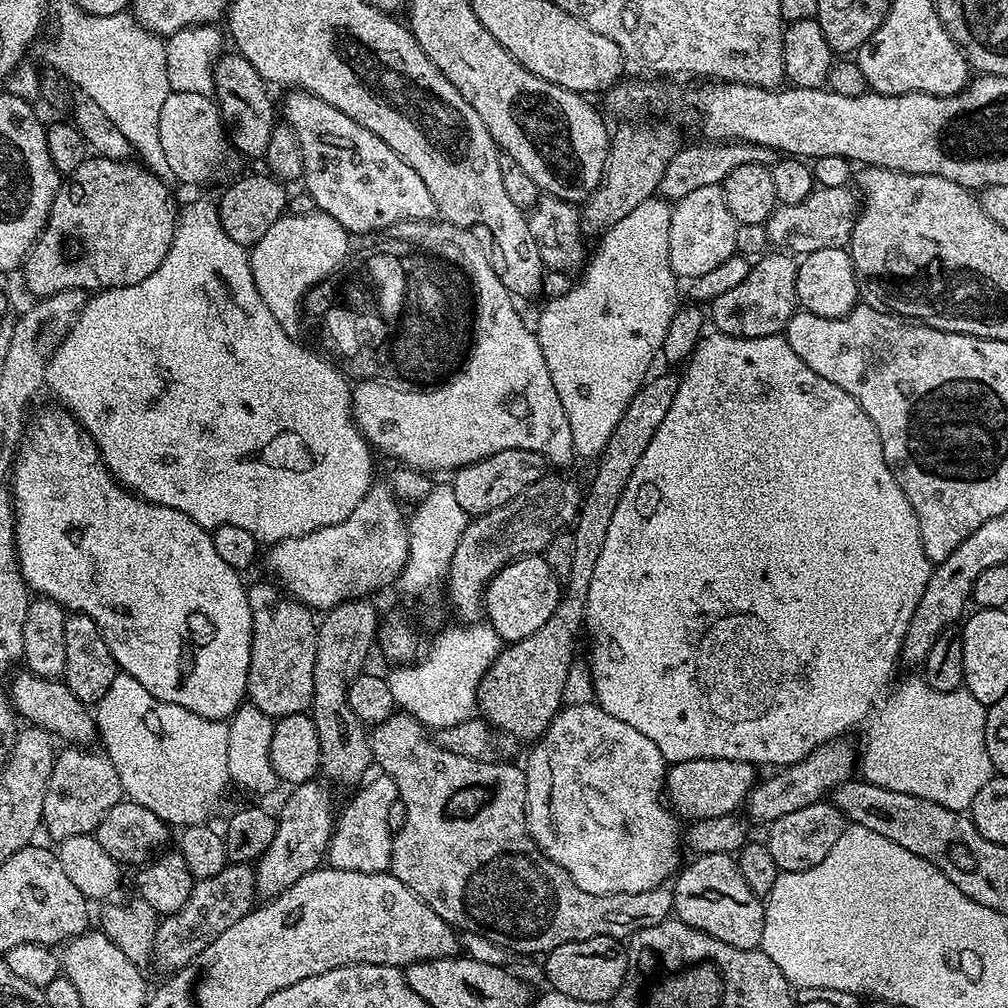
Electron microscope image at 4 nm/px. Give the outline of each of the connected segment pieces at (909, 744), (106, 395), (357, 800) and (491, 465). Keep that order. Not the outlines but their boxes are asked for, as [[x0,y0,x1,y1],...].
[[584,334,994,812],[46,200,374,542],[326,774,396,872],[450,448,542,517]]

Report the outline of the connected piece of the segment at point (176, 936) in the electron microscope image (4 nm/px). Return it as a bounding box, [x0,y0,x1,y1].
[150,863,258,974]

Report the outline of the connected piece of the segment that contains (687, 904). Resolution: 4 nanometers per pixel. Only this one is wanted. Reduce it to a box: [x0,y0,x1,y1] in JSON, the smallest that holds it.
[671,852,765,948]

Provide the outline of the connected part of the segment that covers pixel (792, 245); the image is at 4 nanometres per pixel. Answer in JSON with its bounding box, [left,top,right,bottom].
[766,187,858,254]

